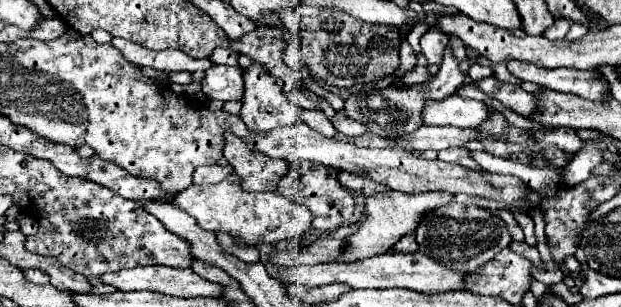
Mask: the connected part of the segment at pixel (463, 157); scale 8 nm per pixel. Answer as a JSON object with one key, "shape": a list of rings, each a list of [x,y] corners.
{"shape":[[[450,148],[450,150],[442,150],[438,152],[438,160],[446,160],[446,162],[458,162],[462,166],[468,168],[478,168],[478,164],[470,158],[470,152],[466,148]]]}

